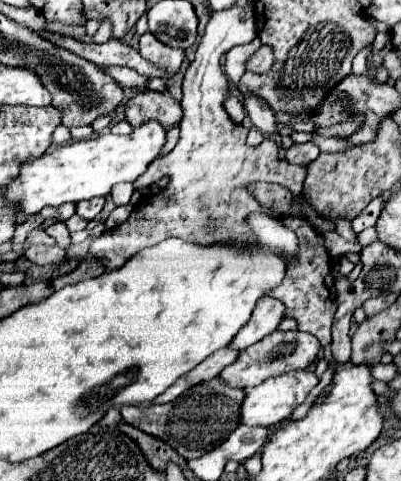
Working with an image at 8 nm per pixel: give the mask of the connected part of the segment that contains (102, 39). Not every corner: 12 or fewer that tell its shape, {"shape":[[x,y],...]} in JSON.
{"shape":[[104,19],[96,36],[84,35],[78,41],[101,44],[112,39],[110,20]]}

